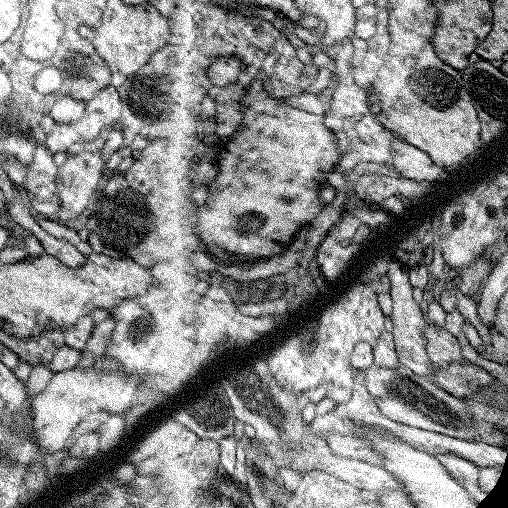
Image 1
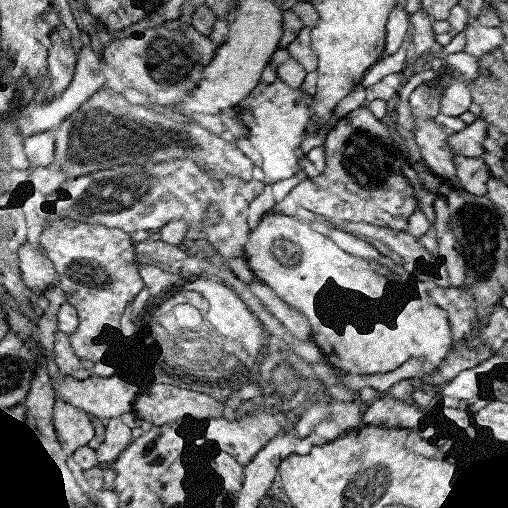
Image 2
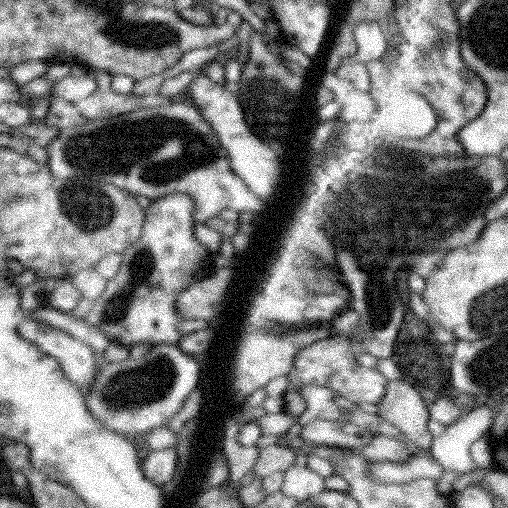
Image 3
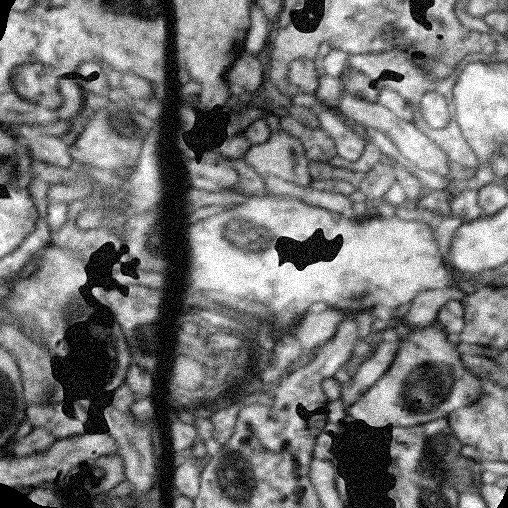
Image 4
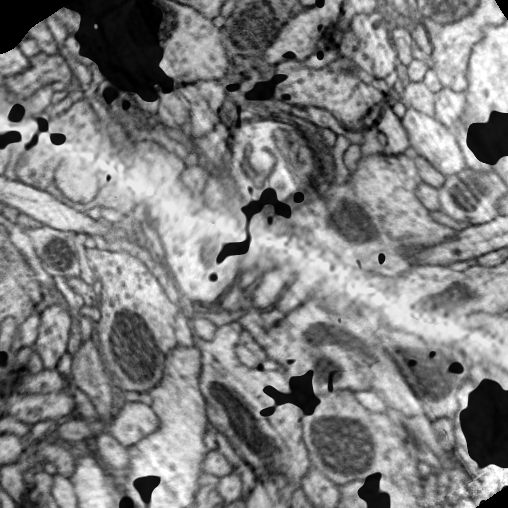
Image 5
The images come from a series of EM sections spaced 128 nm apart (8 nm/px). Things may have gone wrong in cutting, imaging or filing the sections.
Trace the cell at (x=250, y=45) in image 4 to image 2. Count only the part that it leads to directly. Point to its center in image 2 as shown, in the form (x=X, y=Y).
(x=397, y=26)

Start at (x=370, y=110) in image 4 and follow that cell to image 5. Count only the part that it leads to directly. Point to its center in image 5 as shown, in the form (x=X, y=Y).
(x=88, y=369)

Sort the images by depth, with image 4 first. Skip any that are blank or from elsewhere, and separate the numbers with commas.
4, 2, 1, 5, 3

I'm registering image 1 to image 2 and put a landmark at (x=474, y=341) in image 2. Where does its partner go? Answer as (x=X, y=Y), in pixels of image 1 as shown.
(x=249, y=48)

